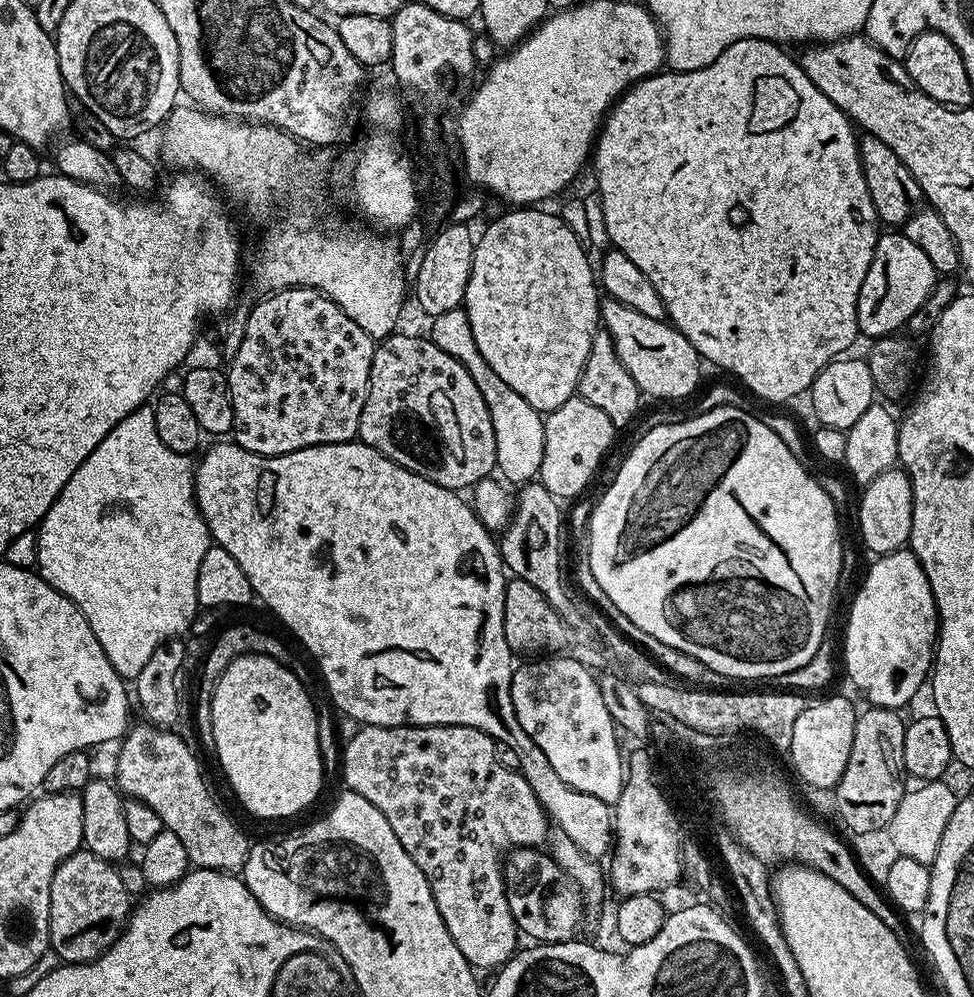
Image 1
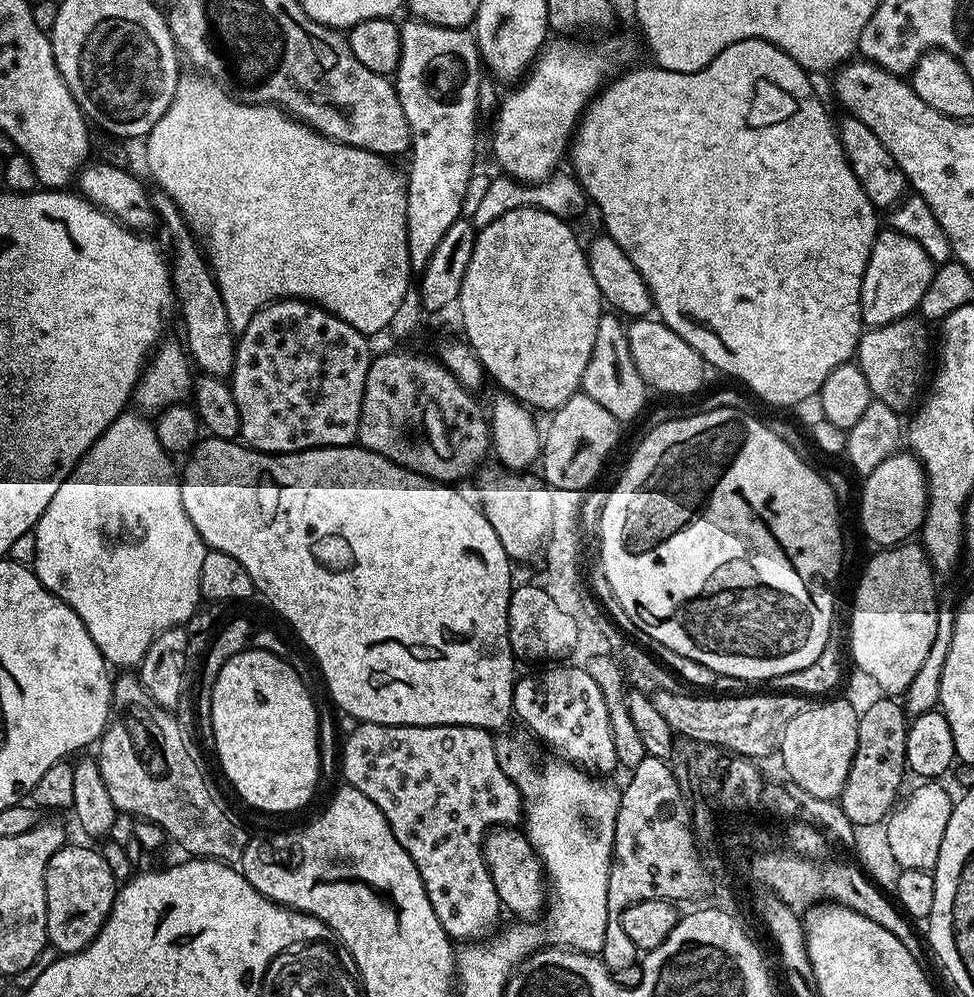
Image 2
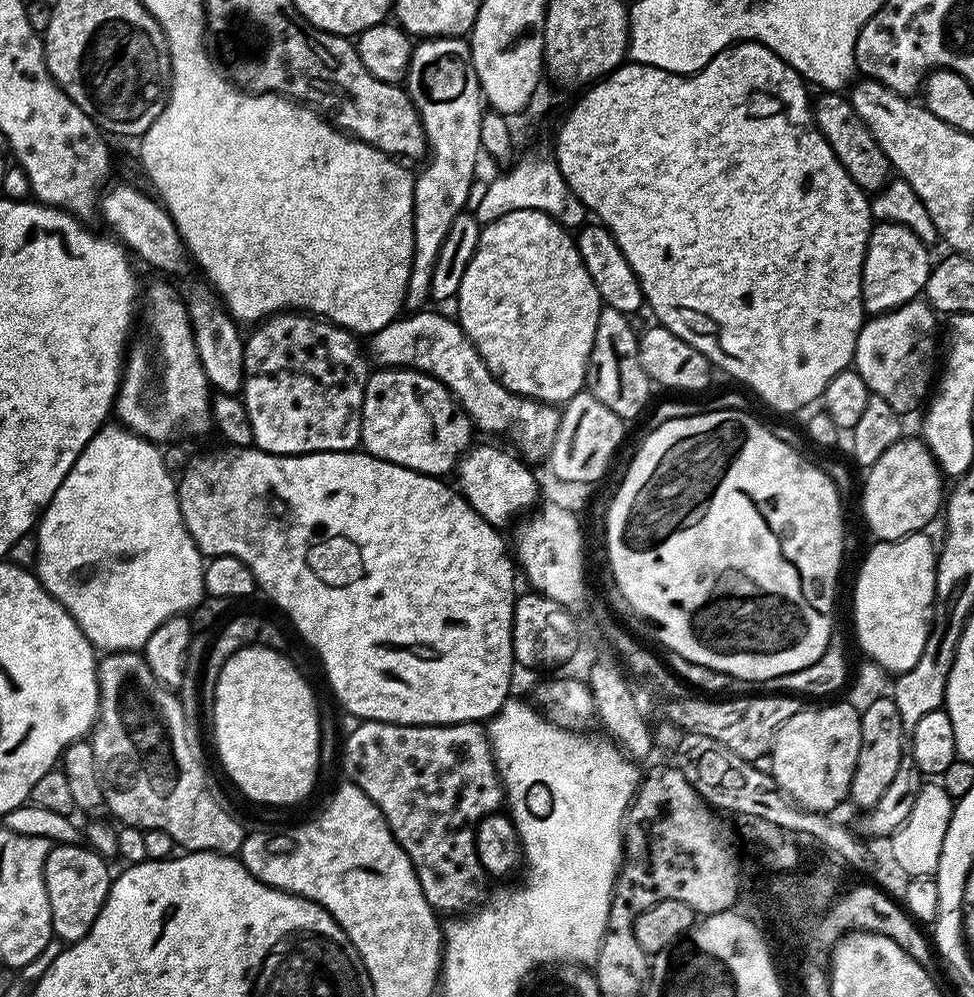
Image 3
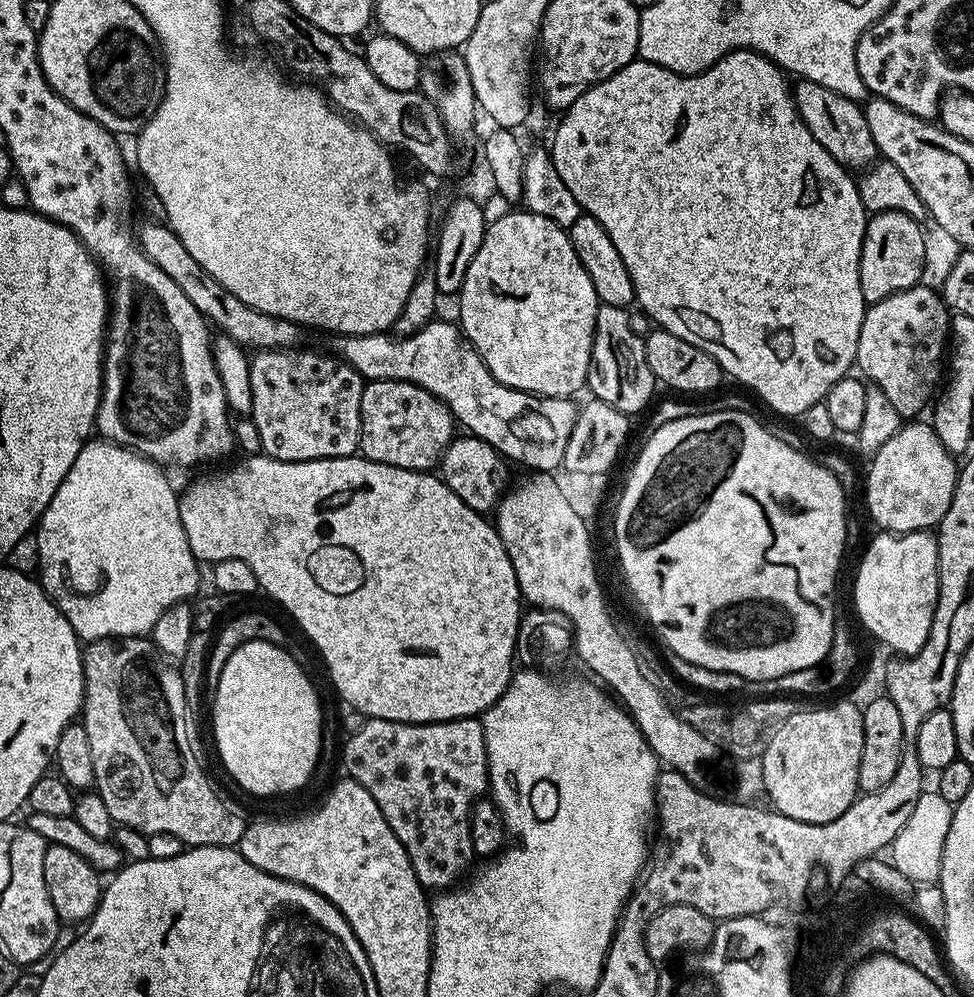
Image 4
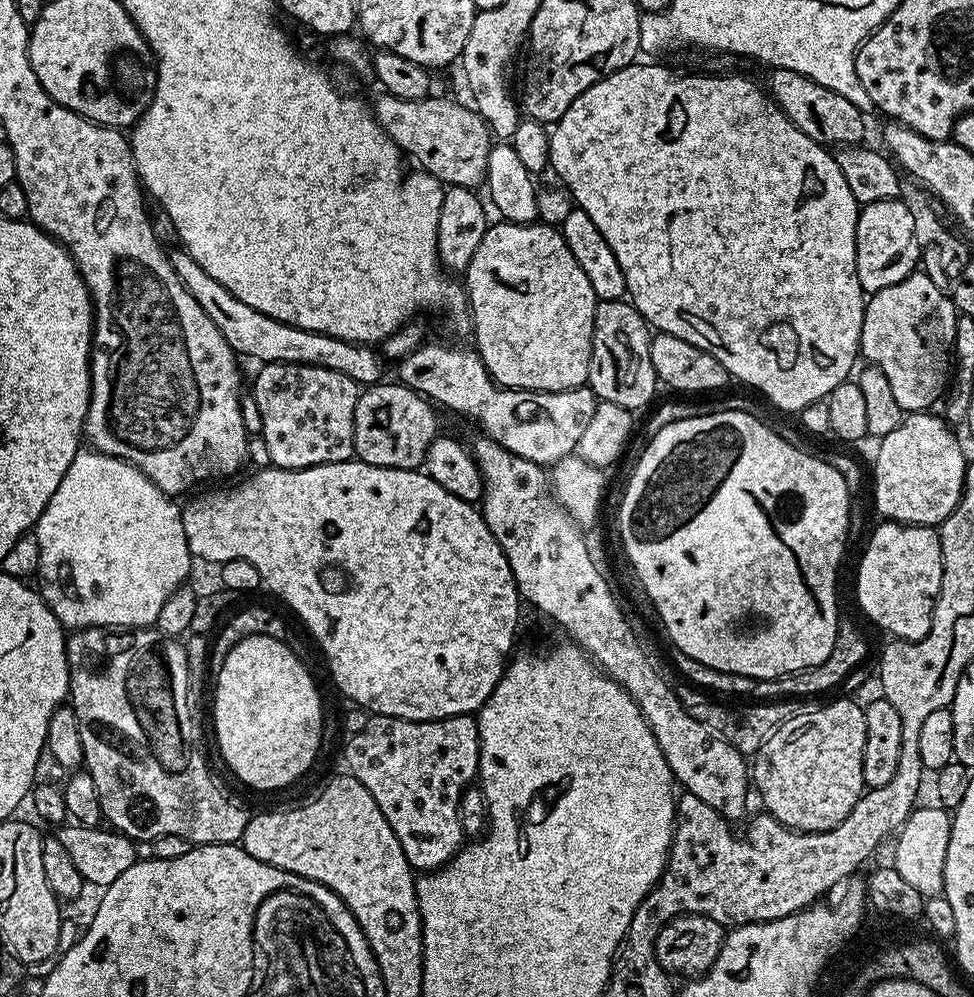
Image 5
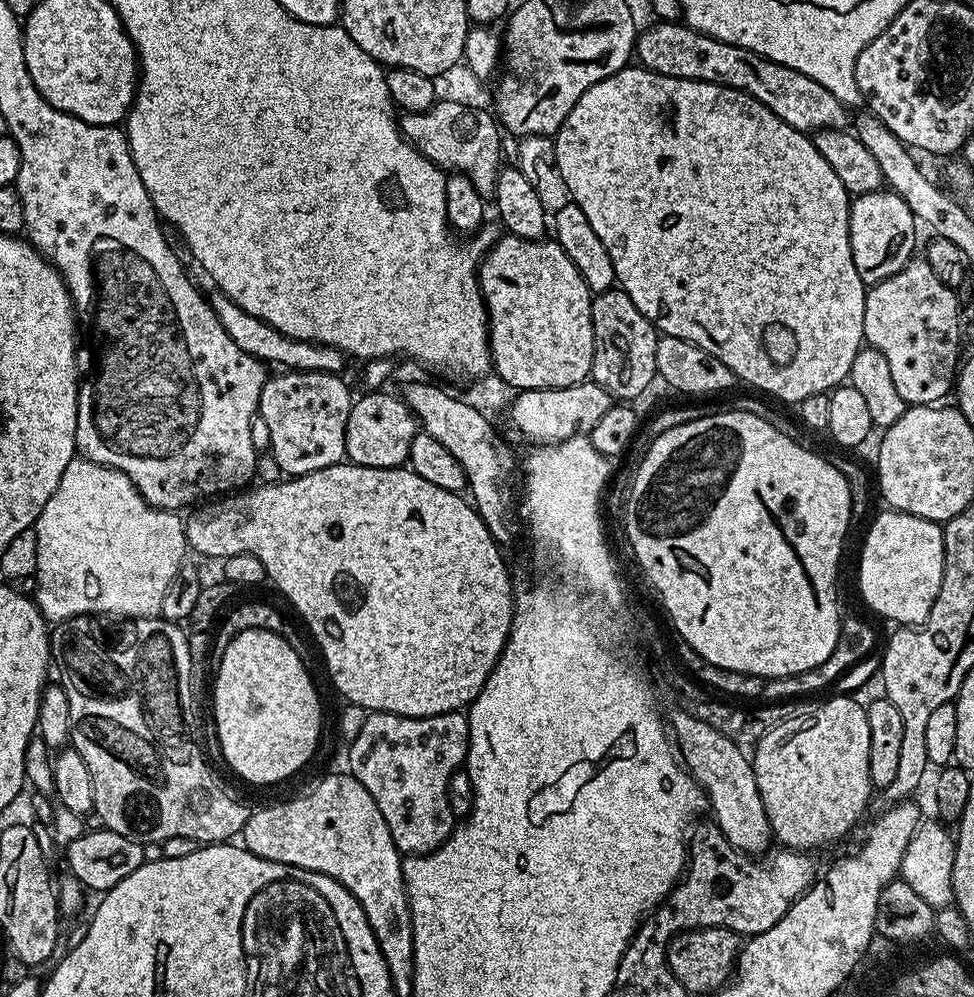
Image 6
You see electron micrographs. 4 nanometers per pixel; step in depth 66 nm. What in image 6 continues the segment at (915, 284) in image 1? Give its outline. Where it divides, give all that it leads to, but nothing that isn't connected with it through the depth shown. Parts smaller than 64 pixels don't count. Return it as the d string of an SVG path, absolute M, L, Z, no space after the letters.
M881 190L855 197L848 205L850 250L858 278L871 286L898 274L913 259L916 248L916 216L897 192Z

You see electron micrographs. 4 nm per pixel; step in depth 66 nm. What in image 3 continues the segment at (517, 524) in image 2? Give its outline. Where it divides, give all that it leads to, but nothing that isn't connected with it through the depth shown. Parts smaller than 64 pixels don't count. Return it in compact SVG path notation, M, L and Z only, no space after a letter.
M479 444L469 448L460 458L458 491L486 523L500 530L503 529L503 524L511 525L521 515L519 512L523 508L533 507L531 504L540 492L540 484L536 481L535 474L528 469L531 467L519 455L511 451L503 452L492 444Z

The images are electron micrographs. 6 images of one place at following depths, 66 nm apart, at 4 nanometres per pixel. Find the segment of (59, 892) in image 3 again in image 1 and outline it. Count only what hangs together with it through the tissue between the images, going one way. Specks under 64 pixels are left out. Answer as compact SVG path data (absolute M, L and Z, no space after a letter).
M81 848L65 856L51 879L49 947L61 963L89 963L113 944L129 914L130 898L123 889L119 869Z

